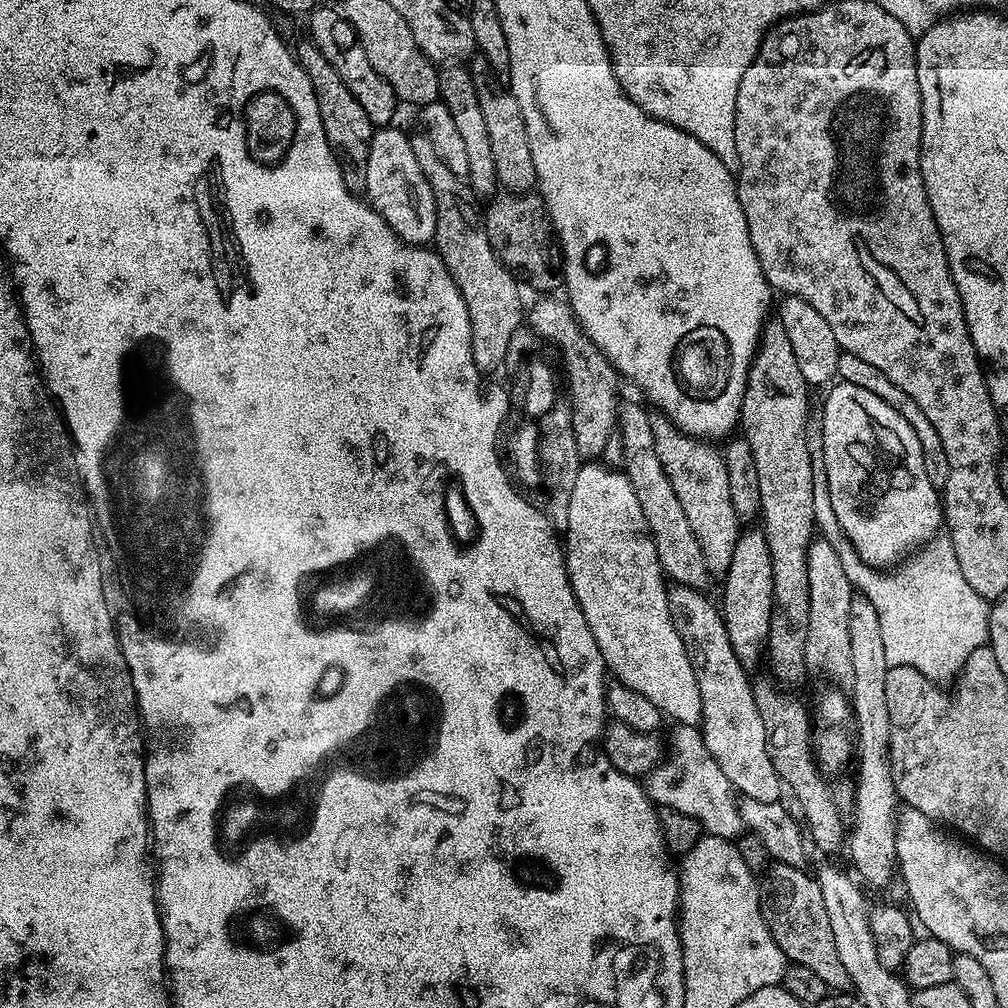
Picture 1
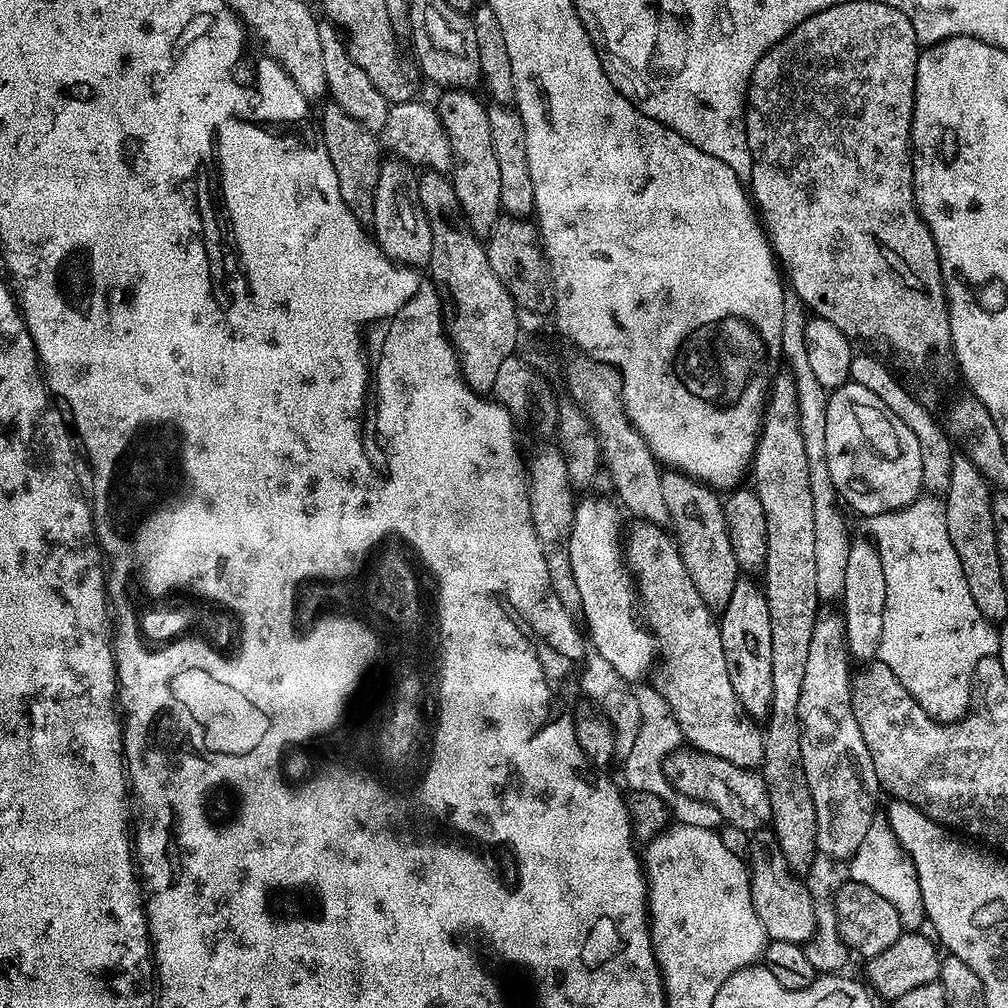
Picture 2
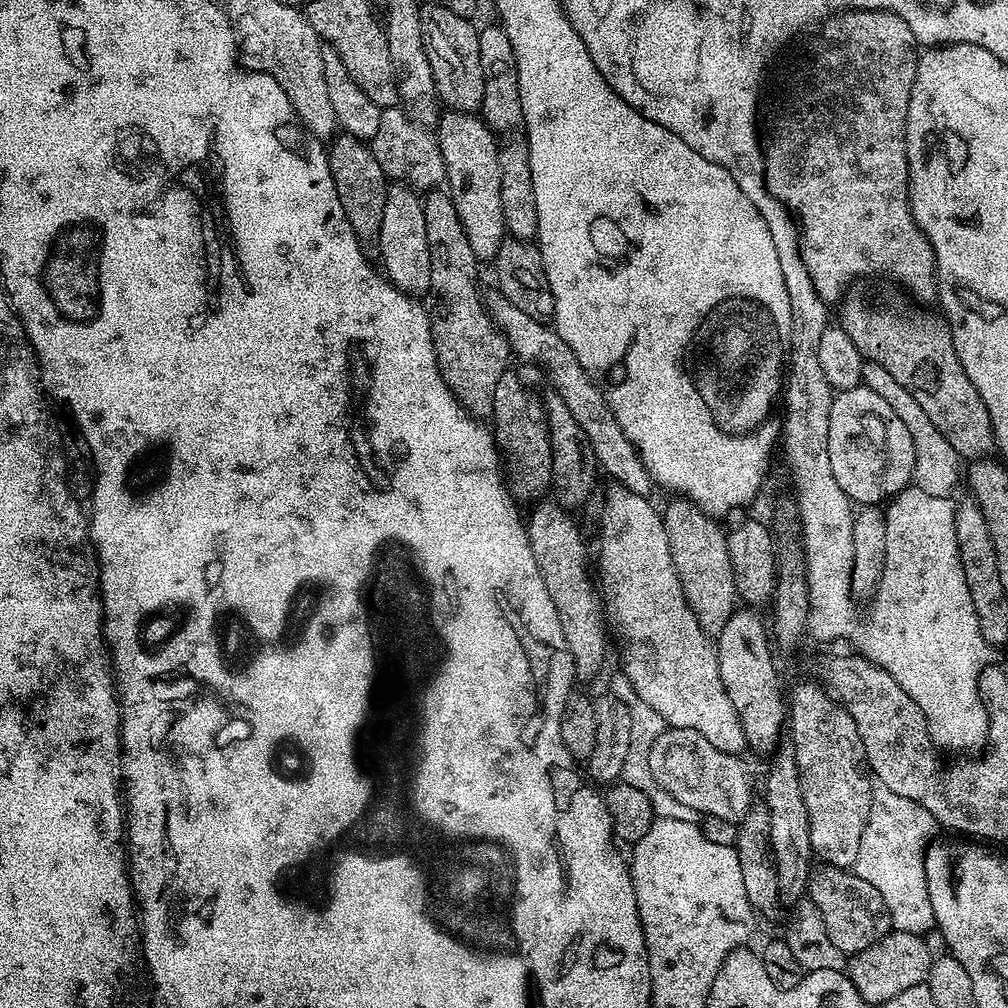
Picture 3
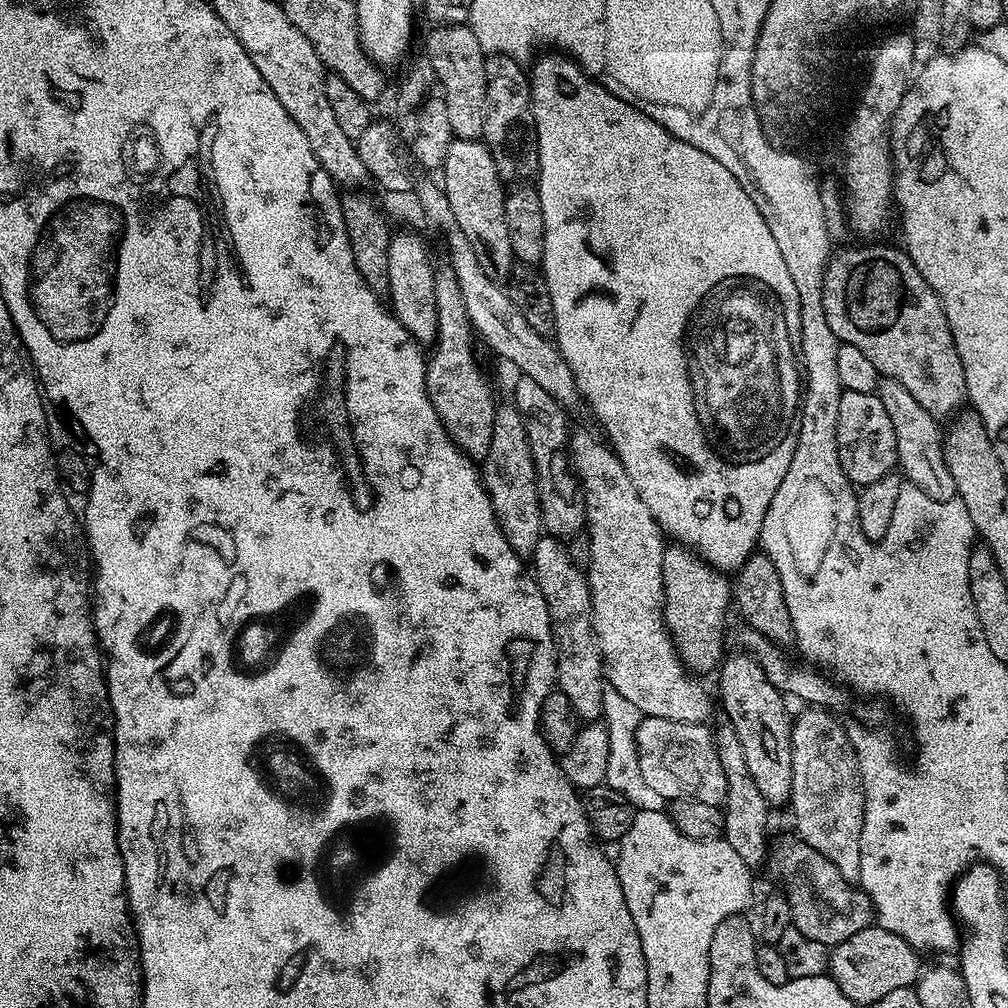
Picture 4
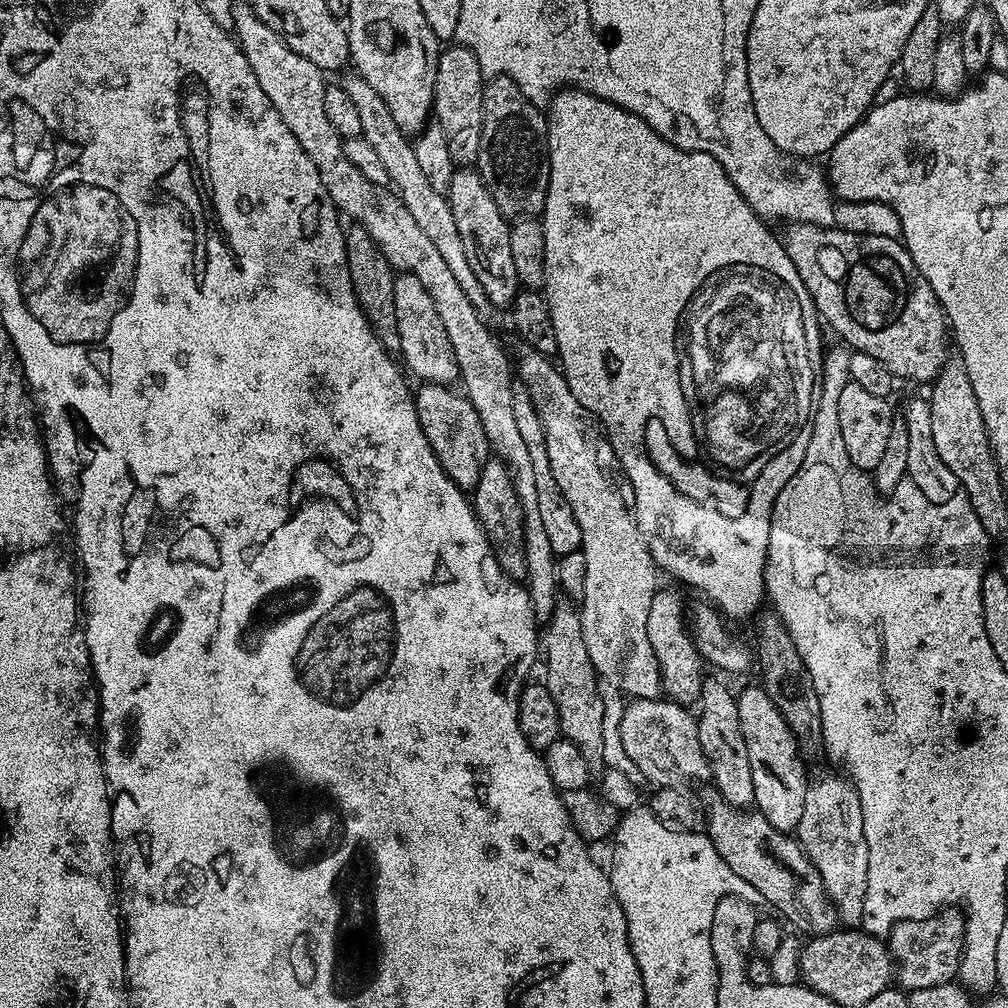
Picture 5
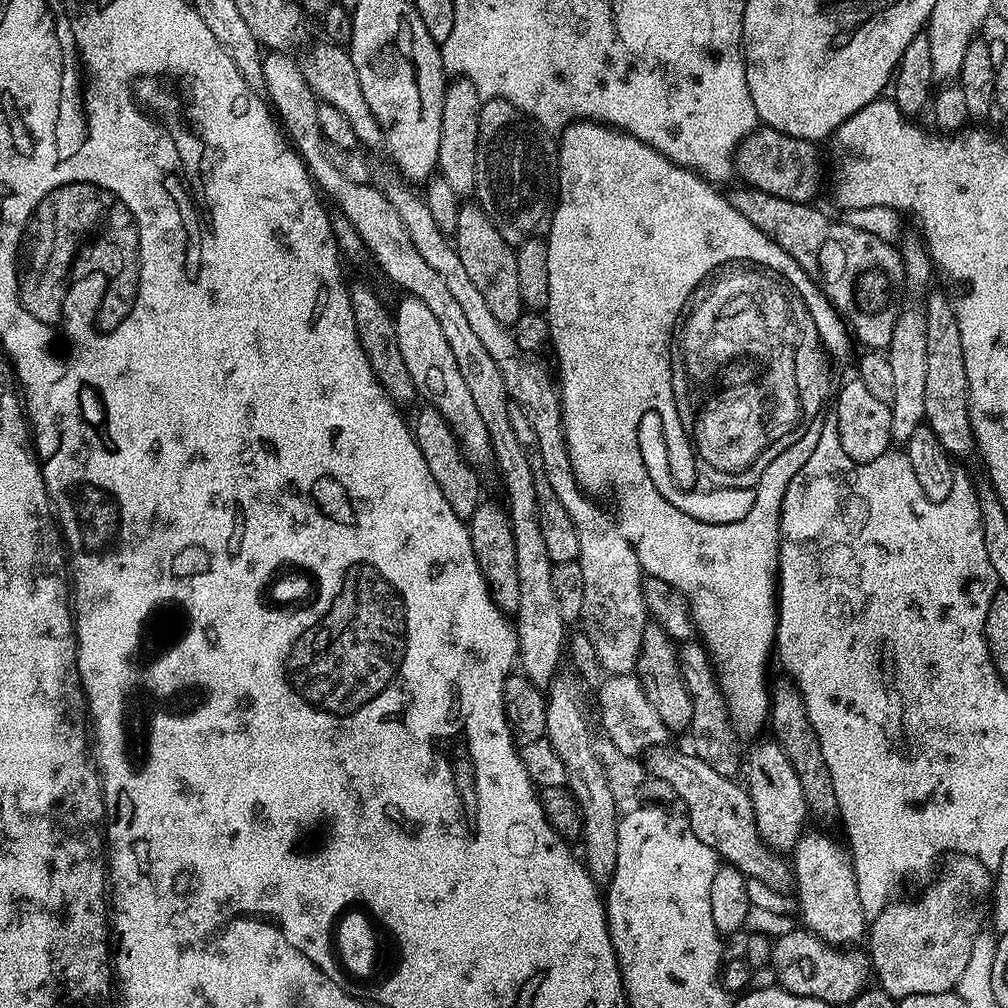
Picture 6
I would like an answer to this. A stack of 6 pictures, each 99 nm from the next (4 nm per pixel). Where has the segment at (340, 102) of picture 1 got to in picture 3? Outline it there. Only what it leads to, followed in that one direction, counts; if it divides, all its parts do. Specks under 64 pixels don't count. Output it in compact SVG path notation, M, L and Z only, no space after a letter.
M337 135L331 141L327 154L330 174L334 178L334 190L338 190L338 202L342 202L346 222L350 222L361 245L375 245L382 230L382 210L386 206L386 194L390 183L388 176L382 170L382 166L378 166L378 158L374 158L371 147L353 136Z

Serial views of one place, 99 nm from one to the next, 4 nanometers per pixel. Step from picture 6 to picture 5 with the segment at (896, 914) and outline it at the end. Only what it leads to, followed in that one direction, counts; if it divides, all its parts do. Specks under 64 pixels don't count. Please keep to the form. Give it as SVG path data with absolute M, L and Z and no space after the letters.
M949 906L930 918L903 920L890 929L886 937L888 952L894 965L894 980L901 989L913 992L930 986L953 983L960 971L966 943L966 916Z

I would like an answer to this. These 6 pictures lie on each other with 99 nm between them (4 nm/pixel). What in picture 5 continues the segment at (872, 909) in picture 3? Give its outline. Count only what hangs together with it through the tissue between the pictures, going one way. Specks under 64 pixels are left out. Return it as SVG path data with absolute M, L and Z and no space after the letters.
M719 792L703 793L702 807L706 817L706 835L722 854L722 862L738 874L738 878L754 886L757 897L773 904L785 921L812 936L823 936L837 927L836 912L828 902L822 878L800 847L795 835L774 830L761 812L736 808L726 802Z

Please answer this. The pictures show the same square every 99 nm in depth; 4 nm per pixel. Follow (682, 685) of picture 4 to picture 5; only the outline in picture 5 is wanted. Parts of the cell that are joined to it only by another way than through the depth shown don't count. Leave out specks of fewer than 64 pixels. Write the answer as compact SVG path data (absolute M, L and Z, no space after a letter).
M524 346L521 349L520 357L515 357L514 360L515 375L530 394L534 410L542 422L547 457L550 458L550 474L554 474L554 482L558 482L562 498L570 502L570 510L574 510L574 518L578 518L578 526L582 526L580 547L586 558L586 590L584 599L579 601L578 611L582 622L582 638L586 638L586 654L590 654L590 662L596 667L597 677L619 688L625 697L657 701L662 696L660 667L646 628L651 599L658 589L656 563L636 524L629 501L620 497L619 490L612 485L611 478L600 465L600 456L596 453L595 446L588 441L588 432L584 429L584 407L578 402L578 398L574 398L574 390L570 390L563 371L549 357L533 348Z

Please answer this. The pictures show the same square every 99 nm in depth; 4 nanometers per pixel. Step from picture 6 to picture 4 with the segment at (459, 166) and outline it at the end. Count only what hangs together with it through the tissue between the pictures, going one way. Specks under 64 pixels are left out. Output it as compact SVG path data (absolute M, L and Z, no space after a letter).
M442 24L431 29L426 55L446 90L446 111L453 137L460 140L480 140L486 126L486 66L485 53L467 24Z

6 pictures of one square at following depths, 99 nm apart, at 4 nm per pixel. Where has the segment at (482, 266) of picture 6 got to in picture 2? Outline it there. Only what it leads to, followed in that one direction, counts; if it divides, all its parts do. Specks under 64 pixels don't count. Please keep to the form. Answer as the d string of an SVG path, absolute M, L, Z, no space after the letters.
M450 88L439 93L441 96L434 100L434 107L446 134L450 138L450 146L456 155L456 167L450 173L450 179L454 190L458 194L458 202L462 206L464 216L468 224L475 230L476 235L487 237L488 231L494 226L494 222L502 215L498 190L501 185L498 182L498 162L494 159L494 141L490 139L490 118L485 101L480 101L475 91L466 88Z

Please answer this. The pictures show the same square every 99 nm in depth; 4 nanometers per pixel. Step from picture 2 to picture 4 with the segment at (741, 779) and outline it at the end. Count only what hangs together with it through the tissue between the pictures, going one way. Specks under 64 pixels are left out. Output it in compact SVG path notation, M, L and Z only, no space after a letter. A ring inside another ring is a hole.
M653 716L641 719L636 735L640 759L656 763L656 768L645 766L642 770L642 778L646 778L650 790L662 794L668 802L694 797L715 808L723 805L728 790L726 774L722 774L722 762L718 762L713 729L708 727L707 723L673 722ZM668 760L672 760L672 768L668 768ZM696 787L700 787L700 792L696 792Z

